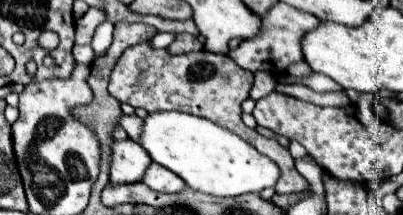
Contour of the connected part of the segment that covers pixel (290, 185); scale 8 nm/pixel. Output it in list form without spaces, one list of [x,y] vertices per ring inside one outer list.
[[[147,42],[137,44],[123,52],[119,62],[111,72],[109,92],[119,102],[131,104],[133,108],[143,108],[147,112],[163,112],[163,110],[177,110],[189,112],[215,124],[235,132],[249,144],[253,144],[261,154],[269,156],[281,168],[281,180],[275,184],[279,194],[299,194],[309,192],[311,184],[295,170],[293,158],[287,148],[277,144],[277,140],[269,140],[261,136],[257,130],[251,130],[241,120],[241,104],[249,98],[249,90],[253,86],[253,74],[237,66],[235,60],[223,54],[215,54],[209,50],[189,52],[171,56],[165,50],[151,50]]]

